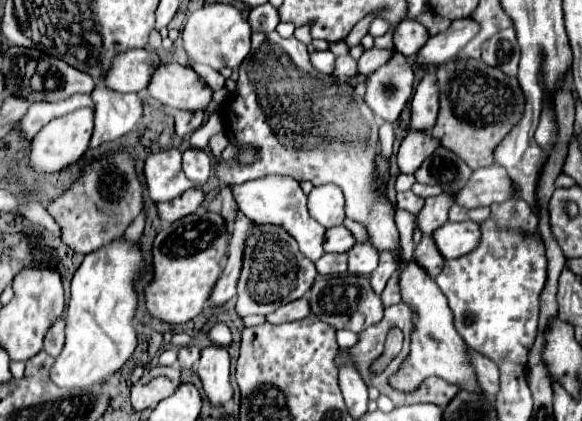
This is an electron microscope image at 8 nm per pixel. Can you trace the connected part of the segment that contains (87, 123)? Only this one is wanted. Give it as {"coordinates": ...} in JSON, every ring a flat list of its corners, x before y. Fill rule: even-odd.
{"coordinates":[[75,110,65,116,53,118,31,140,31,150,29,150,31,170,39,174,55,174,75,164,87,152,91,132,93,132,93,112,91,110]]}

